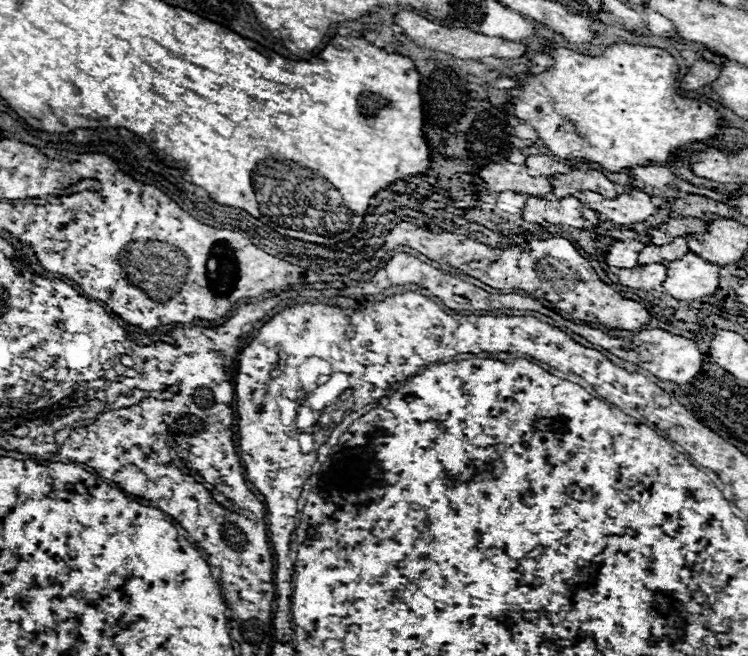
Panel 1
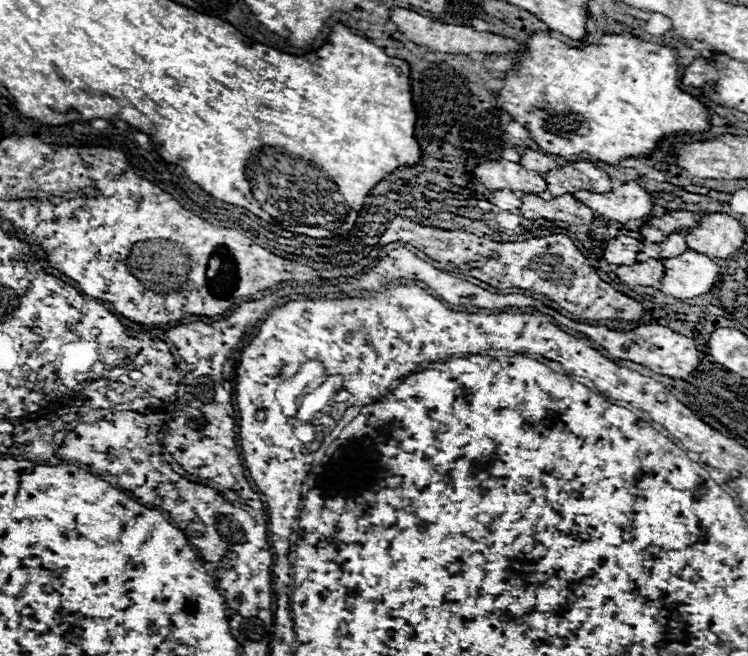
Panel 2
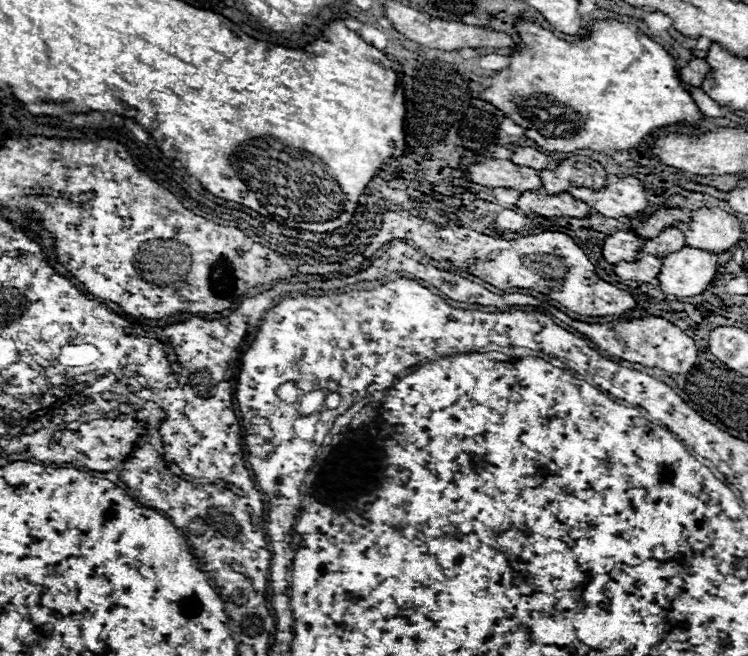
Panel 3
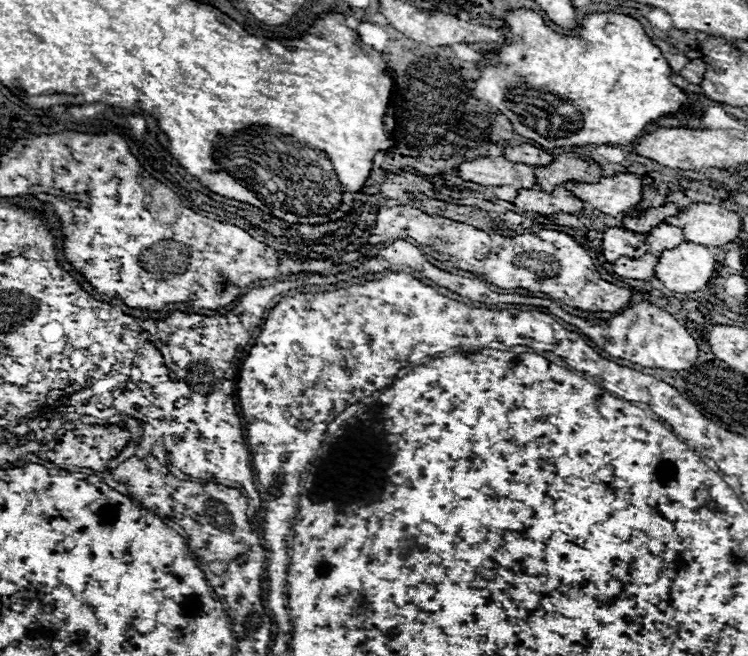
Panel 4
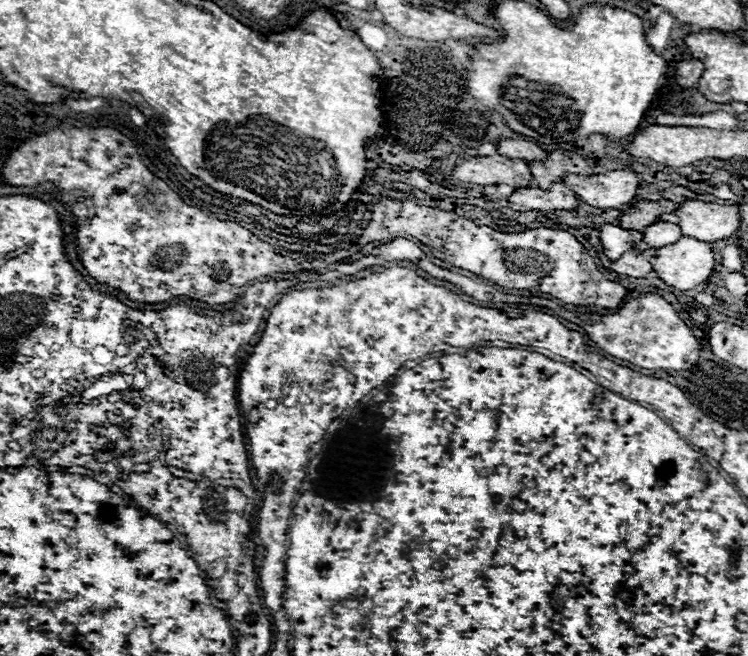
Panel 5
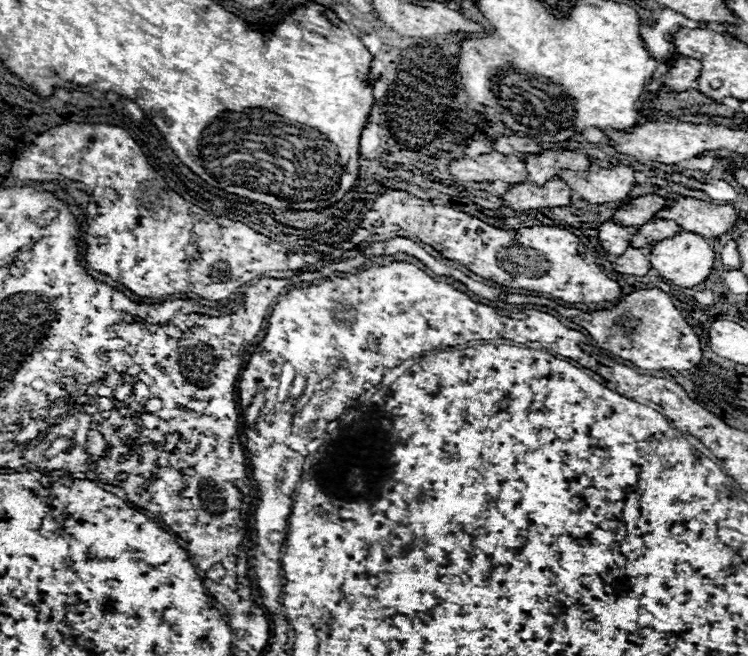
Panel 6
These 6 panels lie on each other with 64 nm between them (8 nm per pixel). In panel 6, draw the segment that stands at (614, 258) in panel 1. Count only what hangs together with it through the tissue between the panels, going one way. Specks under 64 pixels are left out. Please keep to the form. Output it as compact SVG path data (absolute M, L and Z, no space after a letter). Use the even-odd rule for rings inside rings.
M604 222L600 226L600 244L612 256L622 256L630 248L630 240L638 230L634 226L620 226L616 222Z

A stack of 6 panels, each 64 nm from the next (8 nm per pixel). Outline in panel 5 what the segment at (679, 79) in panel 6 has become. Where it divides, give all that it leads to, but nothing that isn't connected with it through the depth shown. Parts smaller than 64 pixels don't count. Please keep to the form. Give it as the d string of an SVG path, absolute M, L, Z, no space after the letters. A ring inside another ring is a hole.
M682 60L676 64L676 84L680 88L696 86L704 72L704 64L700 60Z

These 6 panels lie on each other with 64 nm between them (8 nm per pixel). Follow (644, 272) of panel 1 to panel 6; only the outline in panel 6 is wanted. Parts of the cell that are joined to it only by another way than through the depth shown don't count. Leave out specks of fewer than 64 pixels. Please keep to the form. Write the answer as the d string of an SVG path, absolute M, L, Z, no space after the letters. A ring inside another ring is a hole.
M646 246L646 248L630 248L630 250L626 250L626 254L618 256L612 262L612 268L616 272L630 274L630 276L646 276L648 270L652 268L650 266L650 260L648 260L650 254L652 254L652 246Z

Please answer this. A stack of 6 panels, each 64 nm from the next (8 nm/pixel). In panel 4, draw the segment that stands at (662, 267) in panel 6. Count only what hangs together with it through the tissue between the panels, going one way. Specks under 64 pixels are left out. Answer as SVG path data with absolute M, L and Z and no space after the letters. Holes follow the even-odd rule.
M682 242L674 250L664 250L658 258L656 278L676 294L702 290L716 268L714 254L698 244Z

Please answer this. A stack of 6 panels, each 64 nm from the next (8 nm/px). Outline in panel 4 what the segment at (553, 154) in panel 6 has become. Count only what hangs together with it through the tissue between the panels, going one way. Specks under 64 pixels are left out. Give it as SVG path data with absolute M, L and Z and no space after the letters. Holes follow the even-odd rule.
M572 152L554 158L552 166L540 166L534 170L540 188L550 194L556 186L564 186L570 180L576 182L598 182L600 166L594 160L582 160Z

